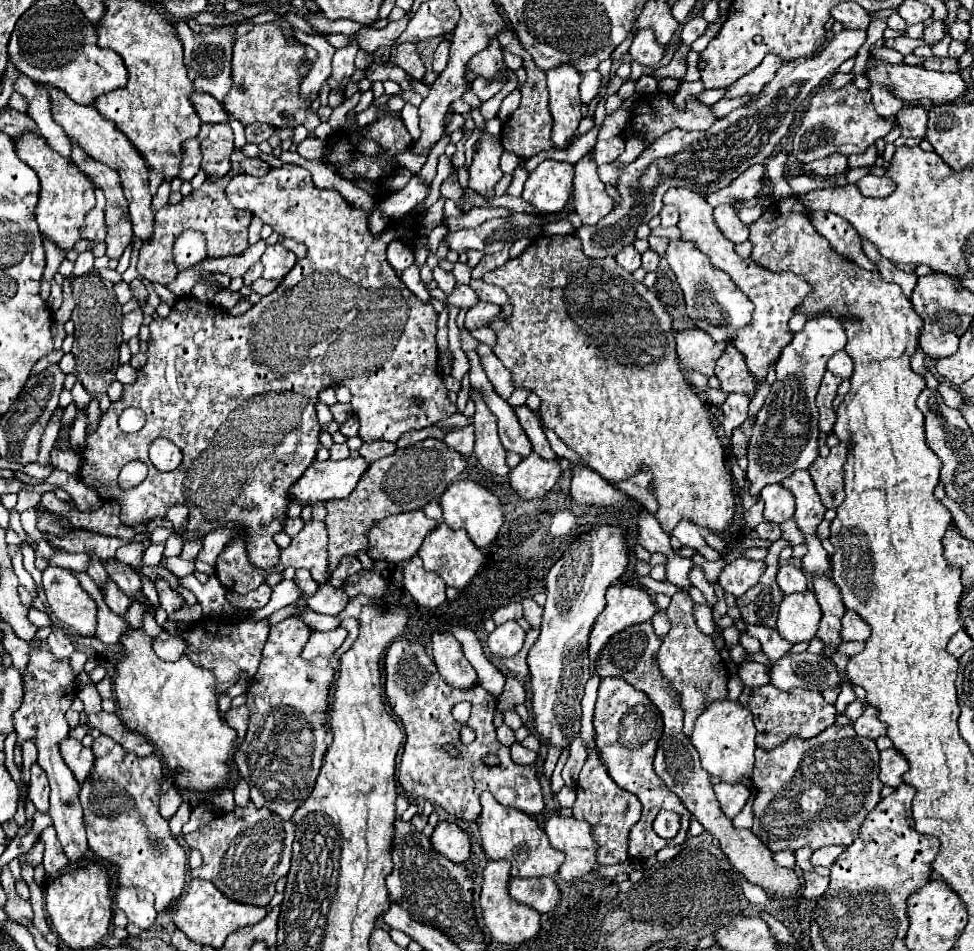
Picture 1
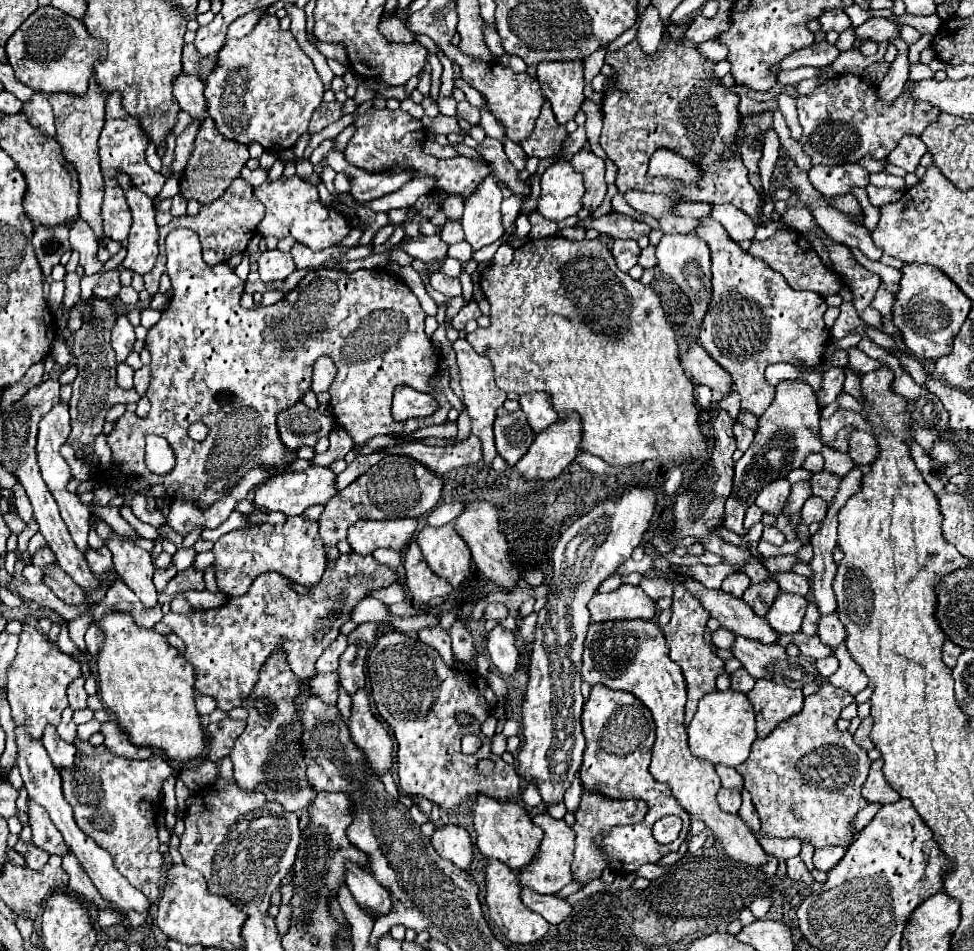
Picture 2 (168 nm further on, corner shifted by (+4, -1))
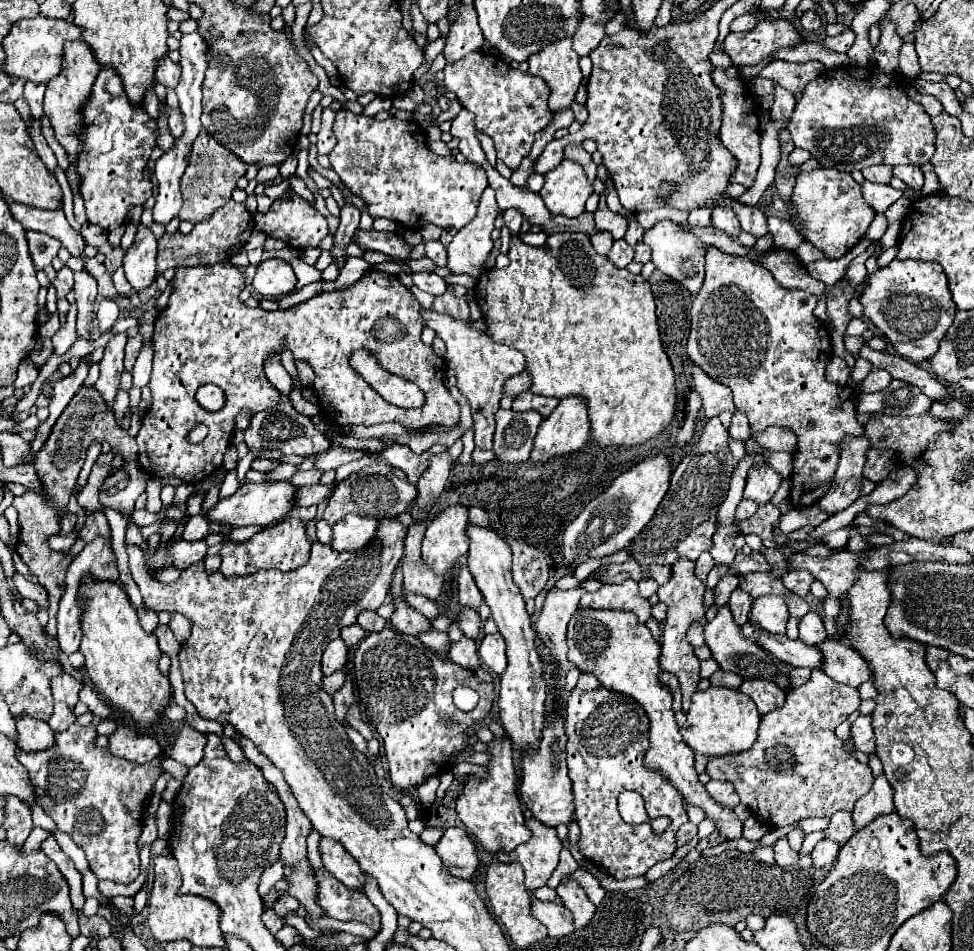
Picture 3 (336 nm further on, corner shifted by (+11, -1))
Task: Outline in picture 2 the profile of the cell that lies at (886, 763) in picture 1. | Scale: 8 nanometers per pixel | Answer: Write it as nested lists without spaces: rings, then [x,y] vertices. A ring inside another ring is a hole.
[[[877,759],[873,761],[871,765],[871,771],[869,771],[869,777],[867,777],[867,783],[863,785],[863,797],[873,803],[873,801],[879,801],[879,803],[895,803],[899,801],[901,797],[897,795],[897,791],[887,783],[885,775],[883,775],[883,759]]]

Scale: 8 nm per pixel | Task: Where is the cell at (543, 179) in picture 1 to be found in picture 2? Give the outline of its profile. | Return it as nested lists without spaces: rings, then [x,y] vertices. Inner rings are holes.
[[[569,161],[555,163],[555,165],[547,167],[547,171],[541,177],[541,197],[539,197],[537,211],[549,221],[561,221],[565,217],[577,215],[577,211],[581,209],[581,203],[579,203],[581,195],[583,195],[583,179],[581,179],[581,175],[573,171]]]

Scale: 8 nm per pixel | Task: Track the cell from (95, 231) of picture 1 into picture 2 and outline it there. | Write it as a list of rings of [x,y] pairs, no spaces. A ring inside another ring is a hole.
[[[77,217],[77,221],[69,227],[69,241],[71,241],[73,251],[77,251],[81,257],[79,263],[83,265],[85,275],[97,273],[101,269],[101,263],[95,259],[99,241],[97,241],[95,233],[91,231],[91,227],[87,223],[83,223],[81,217]]]

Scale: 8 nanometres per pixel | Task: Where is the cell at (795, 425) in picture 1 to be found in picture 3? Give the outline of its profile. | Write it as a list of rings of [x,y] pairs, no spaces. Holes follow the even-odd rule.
[[[746,455],[734,469],[732,481],[730,481],[730,491],[726,501],[722,503],[720,511],[718,511],[718,529],[716,535],[712,539],[712,547],[710,547],[710,555],[714,557],[716,563],[724,563],[730,565],[736,557],[736,547],[734,547],[734,539],[738,535],[732,535],[732,519],[736,513],[738,503],[742,501],[742,493],[744,493],[744,479],[748,475],[748,469],[752,469],[754,465],[764,465],[766,459],[762,455]]]

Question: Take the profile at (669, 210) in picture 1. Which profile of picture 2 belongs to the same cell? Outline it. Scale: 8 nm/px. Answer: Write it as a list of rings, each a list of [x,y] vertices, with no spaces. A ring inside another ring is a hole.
[[[675,203],[673,209],[675,209],[677,215],[693,217],[693,219],[699,219],[703,215],[709,215],[709,211],[711,211],[709,203]]]

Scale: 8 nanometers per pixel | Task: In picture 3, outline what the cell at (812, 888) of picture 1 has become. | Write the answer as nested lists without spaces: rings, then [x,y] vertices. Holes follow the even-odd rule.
[[[780,837],[774,843],[774,859],[780,867],[788,867],[788,865],[798,865],[798,853],[790,849],[786,837]]]

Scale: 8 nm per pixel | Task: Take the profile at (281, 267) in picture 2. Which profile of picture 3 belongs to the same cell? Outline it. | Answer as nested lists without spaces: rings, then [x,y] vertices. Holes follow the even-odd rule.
[[[264,259],[252,279],[252,287],[262,297],[282,297],[294,291],[296,281],[290,263],[282,259]]]

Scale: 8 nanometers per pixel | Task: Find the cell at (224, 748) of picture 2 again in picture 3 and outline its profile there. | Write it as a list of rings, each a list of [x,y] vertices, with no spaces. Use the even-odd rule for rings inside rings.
[[[184,727],[178,737],[176,743],[172,747],[172,751],[168,753],[168,757],[172,757],[174,761],[186,765],[186,767],[194,767],[202,761],[204,755],[204,743],[206,743],[206,735],[196,731],[194,727]]]

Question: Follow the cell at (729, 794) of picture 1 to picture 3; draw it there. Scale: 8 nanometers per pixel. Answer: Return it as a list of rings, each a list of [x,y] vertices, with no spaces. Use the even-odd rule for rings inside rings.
[[[708,781],[706,791],[710,793],[710,797],[714,801],[718,801],[730,809],[734,809],[740,803],[740,797],[738,797],[738,793],[730,781]]]

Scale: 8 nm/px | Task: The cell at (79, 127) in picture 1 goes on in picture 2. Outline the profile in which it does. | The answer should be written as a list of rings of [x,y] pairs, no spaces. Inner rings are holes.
[[[125,173],[117,175],[117,183],[123,187],[127,203],[133,213],[133,225],[129,231],[127,257],[123,261],[125,269],[137,271],[139,275],[151,271],[157,259],[157,223],[155,223],[155,207],[149,195],[145,195]]]

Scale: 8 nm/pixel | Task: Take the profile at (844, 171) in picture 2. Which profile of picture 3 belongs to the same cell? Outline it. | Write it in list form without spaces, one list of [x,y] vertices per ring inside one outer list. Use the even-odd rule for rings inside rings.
[[[816,169],[810,173],[800,173],[794,183],[790,205],[790,223],[804,237],[804,241],[824,251],[826,259],[840,259],[850,249],[854,249],[856,243],[866,235],[876,215],[876,211],[864,201],[862,189],[852,179],[852,175],[836,169]]]

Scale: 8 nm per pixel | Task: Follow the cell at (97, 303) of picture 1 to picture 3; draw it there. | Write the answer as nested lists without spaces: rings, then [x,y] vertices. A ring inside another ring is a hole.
[[[82,387],[76,393],[76,397],[68,403],[64,413],[58,417],[58,421],[54,423],[54,427],[50,431],[50,437],[46,439],[46,443],[42,445],[42,449],[36,455],[34,467],[36,467],[36,475],[44,487],[44,493],[30,489],[24,495],[14,497],[14,503],[12,503],[14,509],[18,511],[18,525],[20,525],[16,551],[22,557],[22,561],[30,567],[30,571],[38,577],[38,583],[48,593],[50,619],[46,625],[46,633],[52,637],[56,635],[58,601],[66,587],[66,571],[68,571],[68,565],[72,563],[72,557],[66,551],[52,551],[48,545],[48,539],[52,535],[60,533],[60,519],[66,513],[70,495],[76,487],[78,473],[84,465],[86,449],[94,441],[98,441],[98,443],[108,441],[114,447],[114,451],[122,457],[122,461],[130,461],[138,453],[136,441],[130,437],[130,433],[120,431],[120,427],[114,421],[114,411],[108,411],[108,407],[104,407],[104,403],[100,403],[100,395],[96,395],[94,387],[90,387],[90,389]],[[100,415],[108,415],[108,419],[100,419]]]

